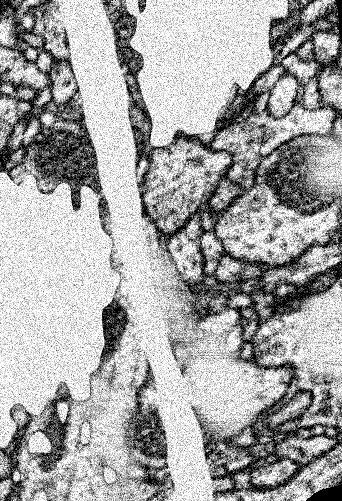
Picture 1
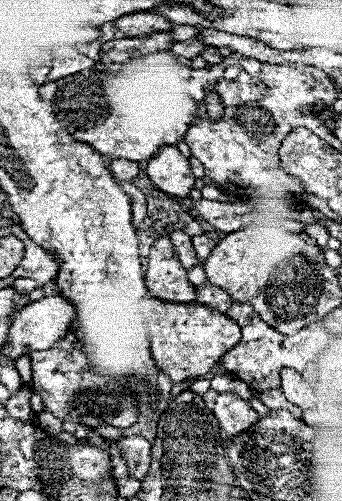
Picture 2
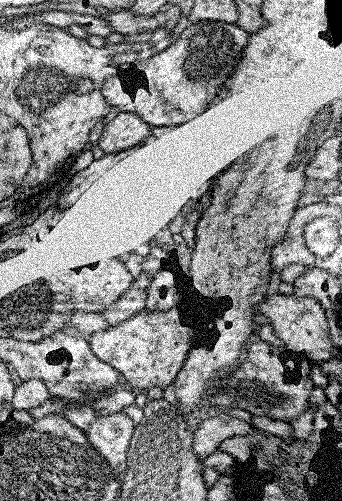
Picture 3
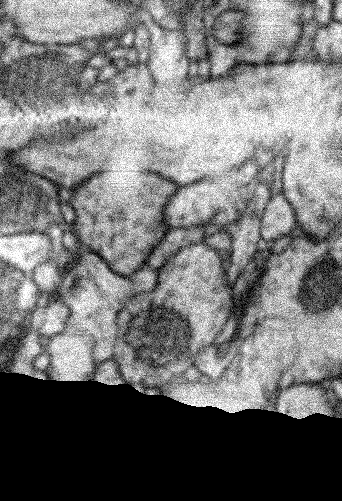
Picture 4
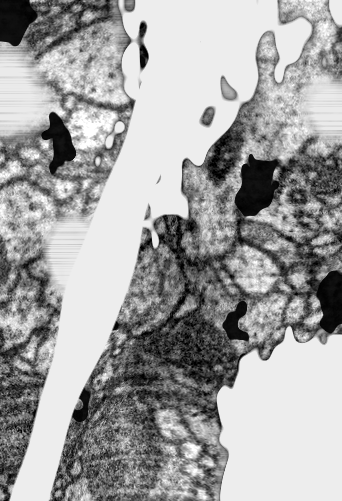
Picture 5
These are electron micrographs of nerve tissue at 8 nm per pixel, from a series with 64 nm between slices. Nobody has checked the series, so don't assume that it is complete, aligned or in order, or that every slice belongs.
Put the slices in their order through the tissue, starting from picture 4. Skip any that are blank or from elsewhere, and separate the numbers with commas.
4, 3, 2, 1, 5

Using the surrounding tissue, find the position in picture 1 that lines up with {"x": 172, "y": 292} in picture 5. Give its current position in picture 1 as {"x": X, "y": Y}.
{"x": 151, "y": 190}

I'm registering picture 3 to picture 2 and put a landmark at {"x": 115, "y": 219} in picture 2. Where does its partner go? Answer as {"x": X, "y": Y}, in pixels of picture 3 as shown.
{"x": 207, "y": 232}

